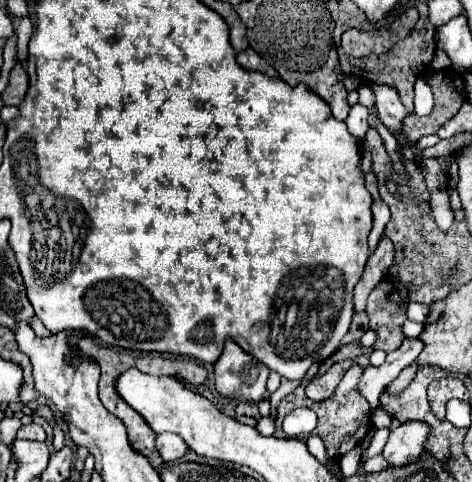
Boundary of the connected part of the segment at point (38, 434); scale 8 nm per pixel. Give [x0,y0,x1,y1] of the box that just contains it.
[18,423,46,441]

